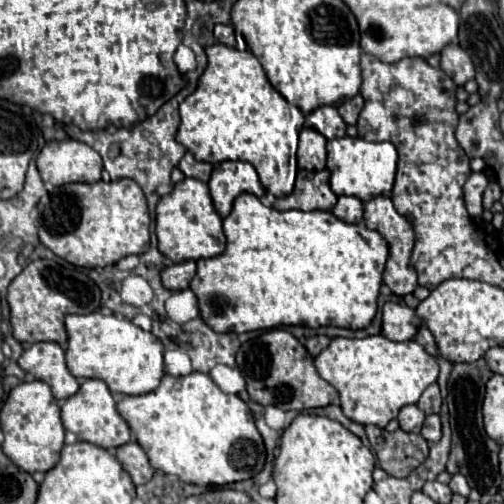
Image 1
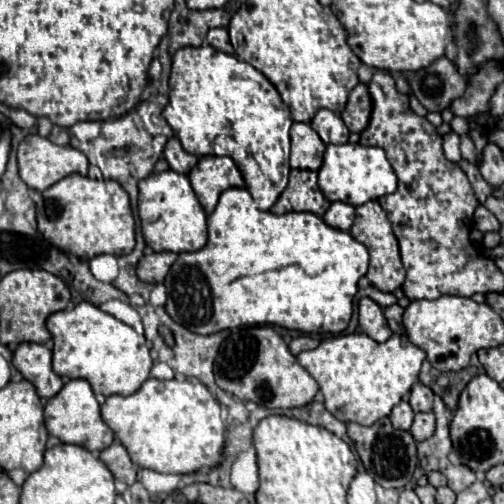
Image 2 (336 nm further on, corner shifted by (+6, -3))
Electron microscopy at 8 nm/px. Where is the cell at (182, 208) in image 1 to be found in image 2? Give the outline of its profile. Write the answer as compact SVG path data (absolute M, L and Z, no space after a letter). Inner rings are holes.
M166 170L160 174L152 174L140 182L140 204L138 214L142 222L142 232L146 244L154 252L194 252L204 248L208 240L206 212L200 206L190 180L184 174Z

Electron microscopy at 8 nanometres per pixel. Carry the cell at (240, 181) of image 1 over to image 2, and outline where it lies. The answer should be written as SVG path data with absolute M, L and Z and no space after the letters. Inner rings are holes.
M204 156L200 158L200 162L196 164L196 168L192 168L192 172L188 174L190 184L202 204L202 208L206 210L206 214L212 214L218 198L224 190L228 188L242 188L244 186L244 178L240 174L240 170L236 168L234 160L228 156Z

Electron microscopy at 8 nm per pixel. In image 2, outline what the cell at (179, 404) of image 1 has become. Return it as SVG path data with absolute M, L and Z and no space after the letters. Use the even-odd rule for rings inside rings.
M148 378L136 394L132 394L132 396L108 396L106 402L102 404L102 418L104 418L104 422L114 430L116 440L126 446L126 450L128 450L132 462L134 462L138 468L156 470L156 472L162 472L162 474L192 474L194 470L200 470L200 468L218 468L218 466L222 464L222 460L224 460L224 448L226 448L226 426L224 426L224 422L222 422L220 412L222 412L220 402L212 396L212 392L210 392L202 382L192 384L190 380L178 380L178 378L166 380L166 382L162 384L162 390L160 390L160 380Z

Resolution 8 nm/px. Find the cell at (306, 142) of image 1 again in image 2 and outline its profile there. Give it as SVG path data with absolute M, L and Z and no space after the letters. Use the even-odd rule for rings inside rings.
M294 122L290 128L290 140L291 169L318 170L322 166L326 144L320 140L316 130L312 130L308 124Z

